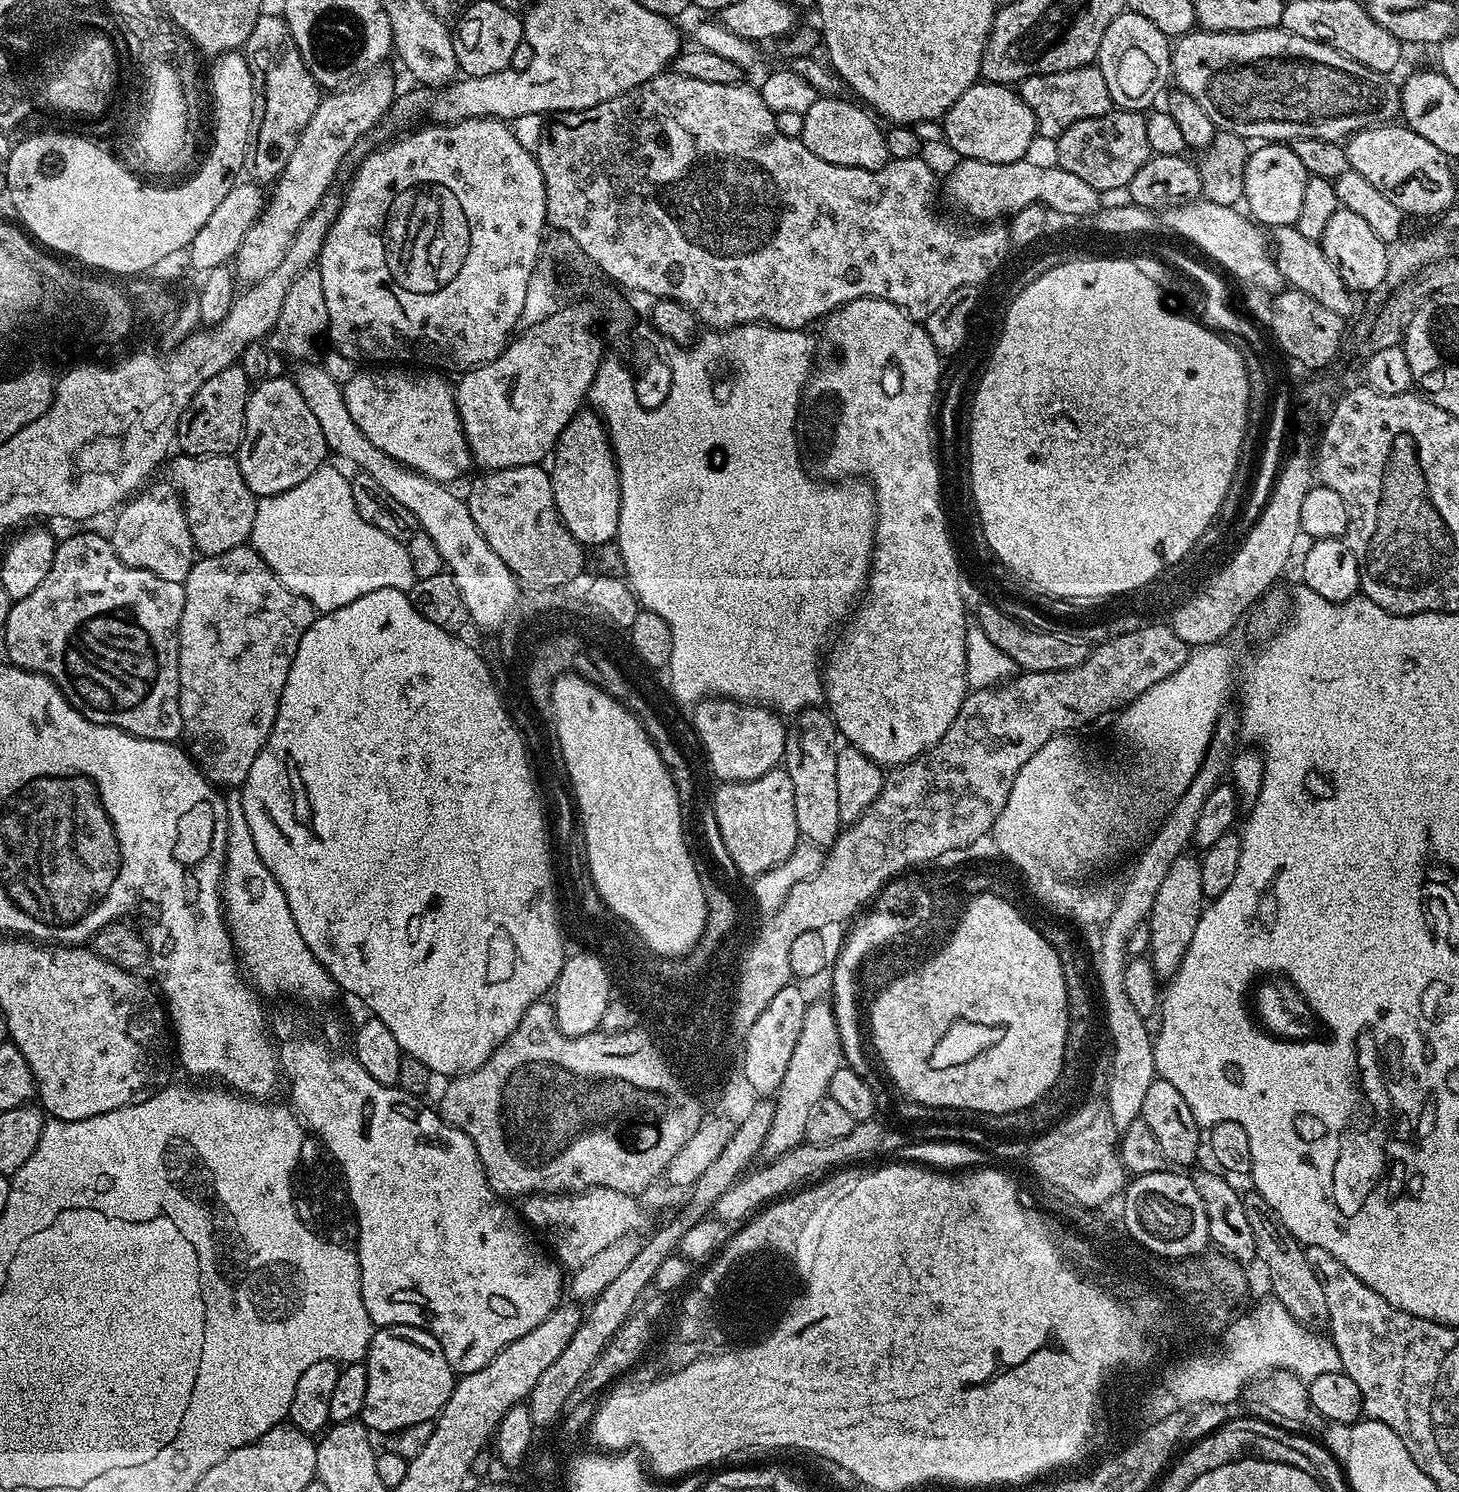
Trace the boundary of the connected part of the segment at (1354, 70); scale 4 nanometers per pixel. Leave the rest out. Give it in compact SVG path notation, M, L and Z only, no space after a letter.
M1267 28L1253 32L1206 32L1193 30L1175 41L1172 49L1172 76L1179 91L1190 94L1206 114L1210 114L1210 122L1214 122L1222 132L1233 132L1235 136L1244 137L1248 142L1291 142L1302 138L1322 138L1323 140L1347 141L1355 132L1362 132L1367 128L1374 128L1377 124L1391 124L1400 116L1400 88L1392 81L1391 75L1375 72L1348 56L1343 56L1329 44L1314 42L1310 38L1298 38L1298 34L1285 32L1283 28Z

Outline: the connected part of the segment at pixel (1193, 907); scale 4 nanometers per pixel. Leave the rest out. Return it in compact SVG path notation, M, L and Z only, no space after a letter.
M1189 854L1176 857L1169 866L1162 886L1158 887L1157 894L1153 896L1153 908L1149 910L1146 919L1150 930L1147 955L1158 977L1171 978L1179 970L1182 958L1190 946L1190 938L1194 938L1194 930L1198 930L1198 918L1205 904L1199 859Z

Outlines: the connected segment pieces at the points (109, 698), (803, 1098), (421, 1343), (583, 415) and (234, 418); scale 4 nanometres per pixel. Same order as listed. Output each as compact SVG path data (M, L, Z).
M76 532L73 536L68 536L65 540L61 539L57 543L54 566L50 566L50 574L46 574L46 578L42 578L42 583L32 593L26 594L26 598L13 603L10 614L2 626L4 648L8 651L7 663L17 668L24 668L28 672L37 672L53 680L58 690L62 690L62 694L70 702L70 706L90 722L114 726L137 740L179 741L176 739L181 739L184 731L184 719L180 709L180 619L185 602L183 584L166 582L166 578L158 578L158 574L150 574L150 570L138 570L134 566L126 566L126 562L118 558L112 541L107 535L99 536L96 532Z
M813 999L804 1011L802 1034L798 1034L798 1046L794 1046L794 1055L786 1066L786 1078L782 1078L780 1089L774 1094L773 1121L770 1122L769 1132L759 1153L765 1161L776 1160L791 1148L805 1143L804 1131L810 1109L814 1107L814 1102L822 1102L822 1098L827 1096L834 1070L844 1063L832 1005L827 999Z
M386 1324L372 1333L366 1357L366 1402L362 1419L373 1433L391 1434L418 1422L435 1421L450 1398L457 1377L432 1332L405 1324Z
M595 411L577 412L575 418L564 427L550 456L550 475L560 521L566 526L566 530L570 530L573 538L582 546L615 541L620 509L620 475L616 470L616 456L612 453L612 443L608 441L608 429L604 427L604 421Z
M239 363L231 364L226 370L218 370L210 382L206 382L186 406L176 427L176 444L186 456L226 456L235 453L244 437L246 402L250 381Z

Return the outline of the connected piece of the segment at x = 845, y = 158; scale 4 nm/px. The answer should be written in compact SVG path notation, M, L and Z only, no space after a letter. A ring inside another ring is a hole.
M825 95L816 99L814 106L803 112L804 121L799 139L803 140L806 150L810 150L810 154L818 154L822 162L862 170L878 170L890 159L886 150L885 129L876 125L877 117L867 107L851 99L840 99L839 95Z

